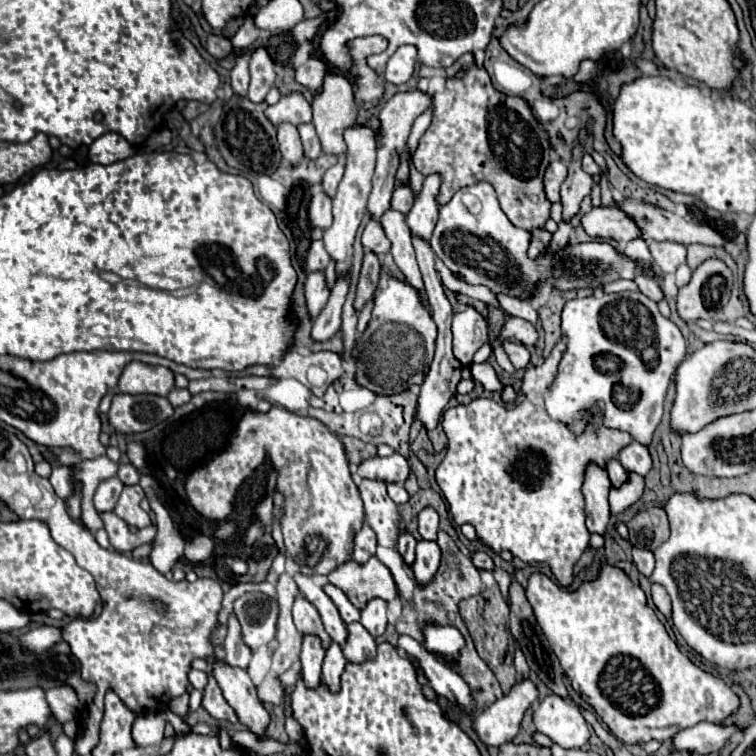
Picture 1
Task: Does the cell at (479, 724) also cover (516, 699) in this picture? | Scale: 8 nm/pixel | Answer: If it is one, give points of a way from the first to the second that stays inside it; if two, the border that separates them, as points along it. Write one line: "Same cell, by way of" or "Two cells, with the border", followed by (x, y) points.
Same cell, by way of (498, 714)

